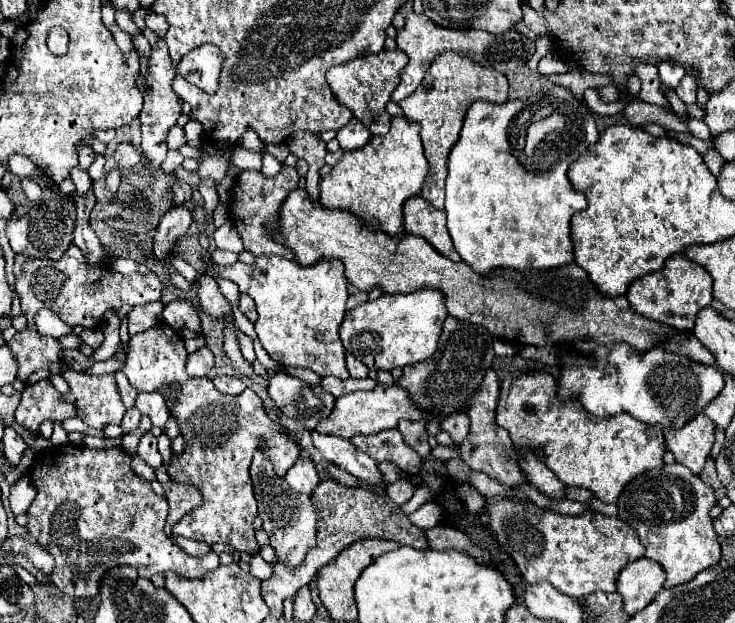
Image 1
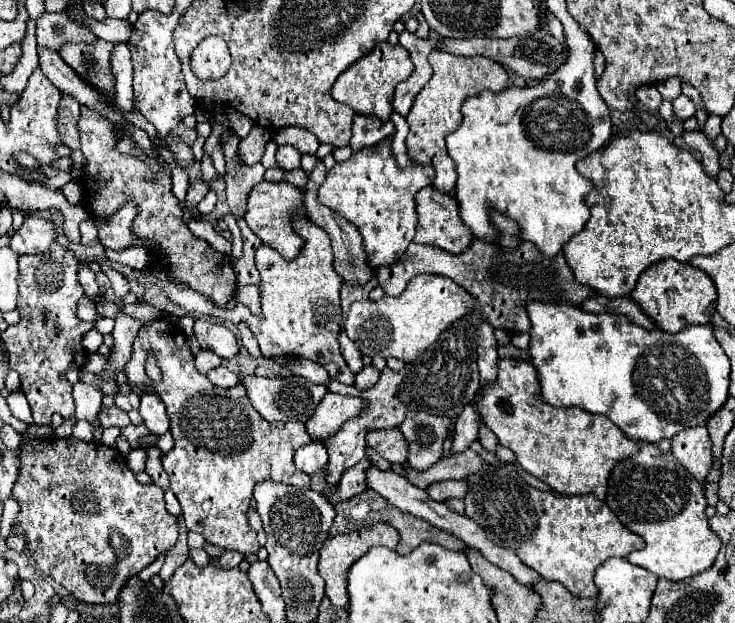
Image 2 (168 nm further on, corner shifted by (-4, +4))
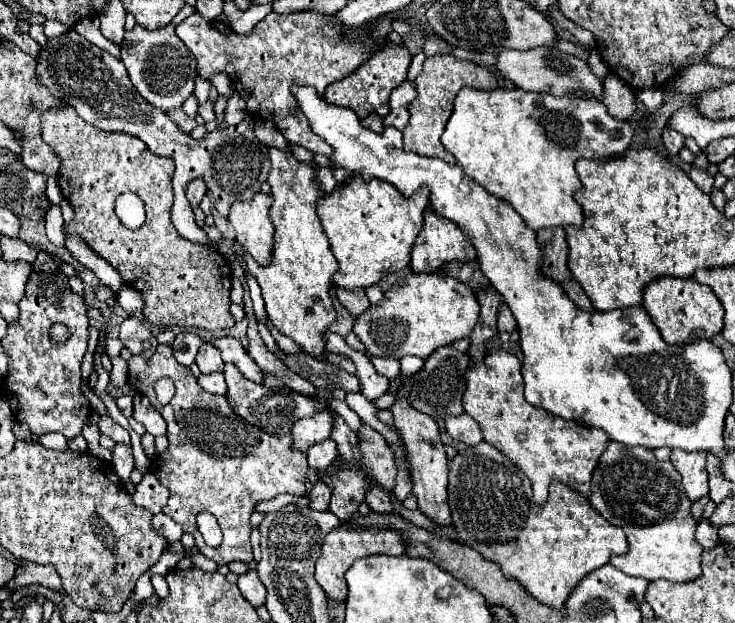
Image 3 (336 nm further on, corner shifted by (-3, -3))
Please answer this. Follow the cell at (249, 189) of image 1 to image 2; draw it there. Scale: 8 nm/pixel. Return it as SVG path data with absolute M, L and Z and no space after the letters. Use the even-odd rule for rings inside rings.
M254 126L252 132L248 134L248 138L240 140L238 146L238 156L240 162L246 166L254 166L259 163L264 154L265 144L271 139L271 133L262 128L262 126Z

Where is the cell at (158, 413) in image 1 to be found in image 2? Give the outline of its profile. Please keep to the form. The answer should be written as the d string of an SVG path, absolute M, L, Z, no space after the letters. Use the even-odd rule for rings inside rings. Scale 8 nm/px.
M144 392L138 412L144 418L144 424L150 432L154 432L154 434L168 432L170 420L168 420L168 414L166 414L166 406L164 406L162 398L158 398L158 394Z

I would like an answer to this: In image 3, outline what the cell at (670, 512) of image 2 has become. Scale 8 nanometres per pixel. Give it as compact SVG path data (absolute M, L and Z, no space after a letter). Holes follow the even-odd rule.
M609 441L597 469L591 477L589 503L597 509L611 525L621 525L627 535L629 551L615 555L609 563L627 575L643 579L669 579L673 583L687 583L701 577L701 545L695 541L695 519L691 517L691 501L685 497L681 475L675 471L671 461L657 461L651 449L629 447L617 441Z

